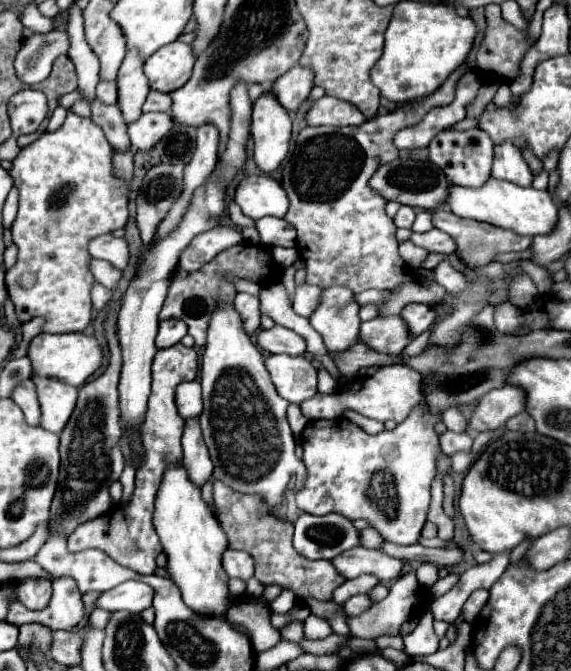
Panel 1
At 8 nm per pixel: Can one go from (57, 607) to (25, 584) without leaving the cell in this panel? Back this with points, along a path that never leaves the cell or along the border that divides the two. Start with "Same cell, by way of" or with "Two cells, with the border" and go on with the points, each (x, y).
Two cells, with the border (16, 599), (22, 602), (24, 606), (27, 606), (27, 609), (43, 610), (48, 605), (48, 602), (52, 597), (52, 585), (50, 578)

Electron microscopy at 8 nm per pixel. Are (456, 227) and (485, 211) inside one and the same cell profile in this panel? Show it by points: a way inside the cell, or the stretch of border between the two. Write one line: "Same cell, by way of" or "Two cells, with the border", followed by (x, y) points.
Two cells, with the border (446, 207), (460, 218), (485, 222), (493, 227), (511, 230), (514, 234), (518, 234), (518, 236), (531, 237)

